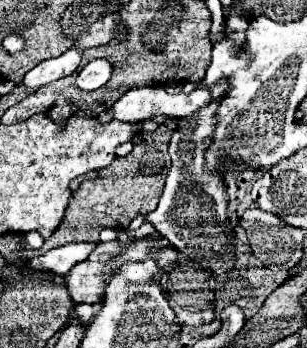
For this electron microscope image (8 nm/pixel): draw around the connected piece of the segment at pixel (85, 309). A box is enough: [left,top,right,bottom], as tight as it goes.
[75,303,99,325]

